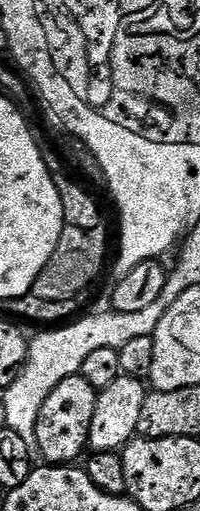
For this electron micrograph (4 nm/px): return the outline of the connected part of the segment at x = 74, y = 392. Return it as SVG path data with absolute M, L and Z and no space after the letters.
M85 375L69 377L60 383L44 399L40 415L34 418L33 444L42 452L47 465L70 465L82 452L87 452L90 442L92 415L96 415L99 390Z

